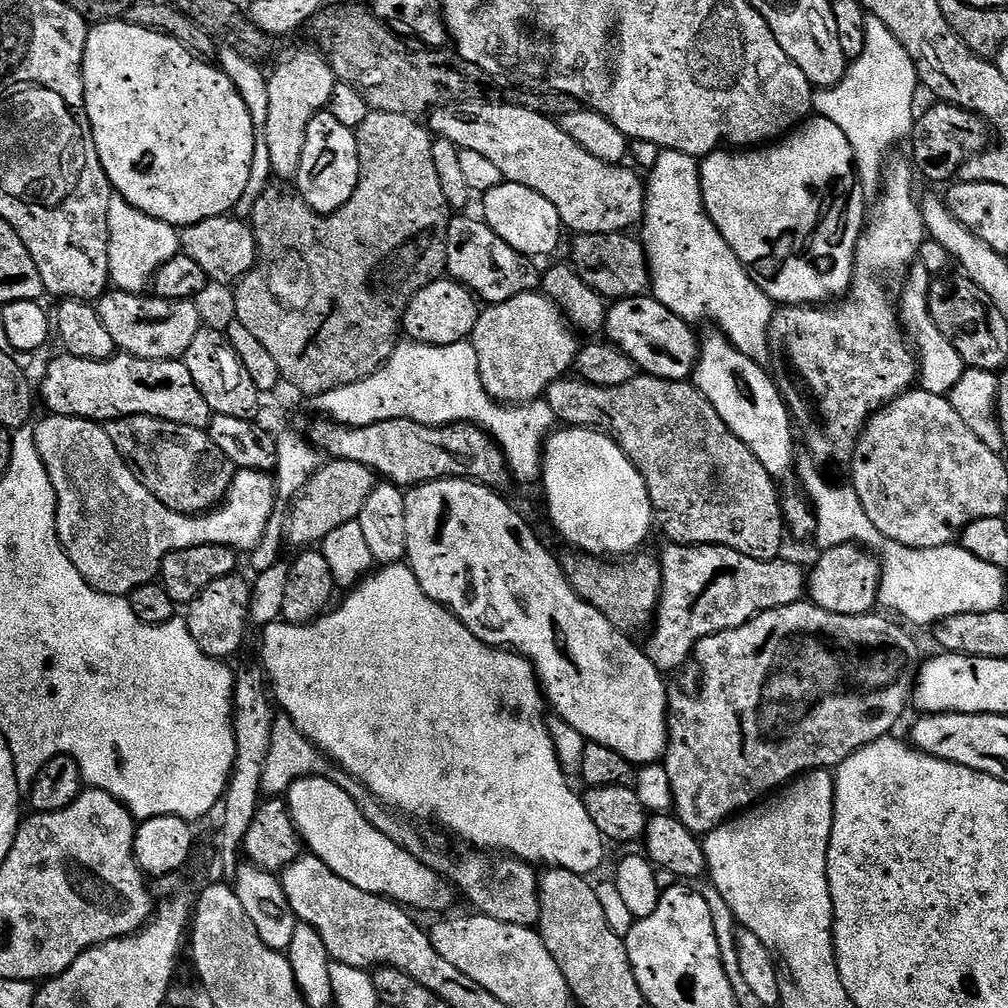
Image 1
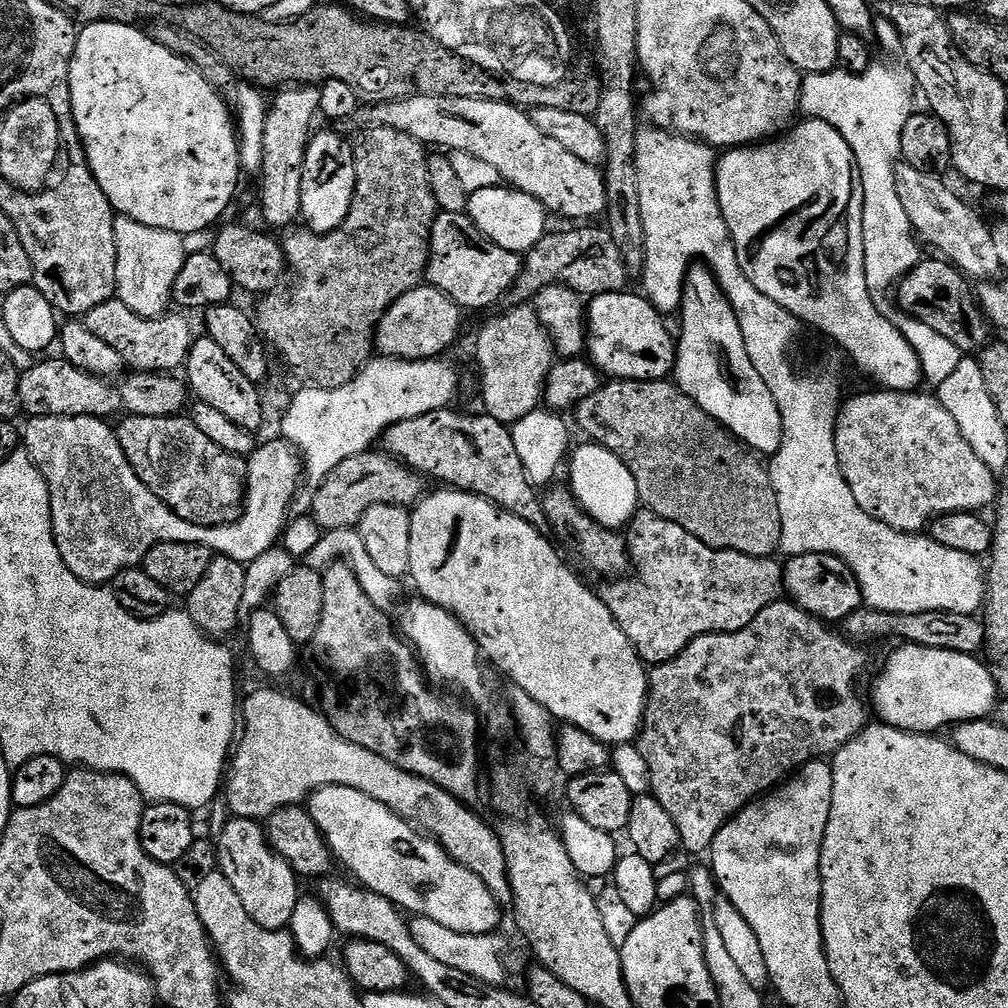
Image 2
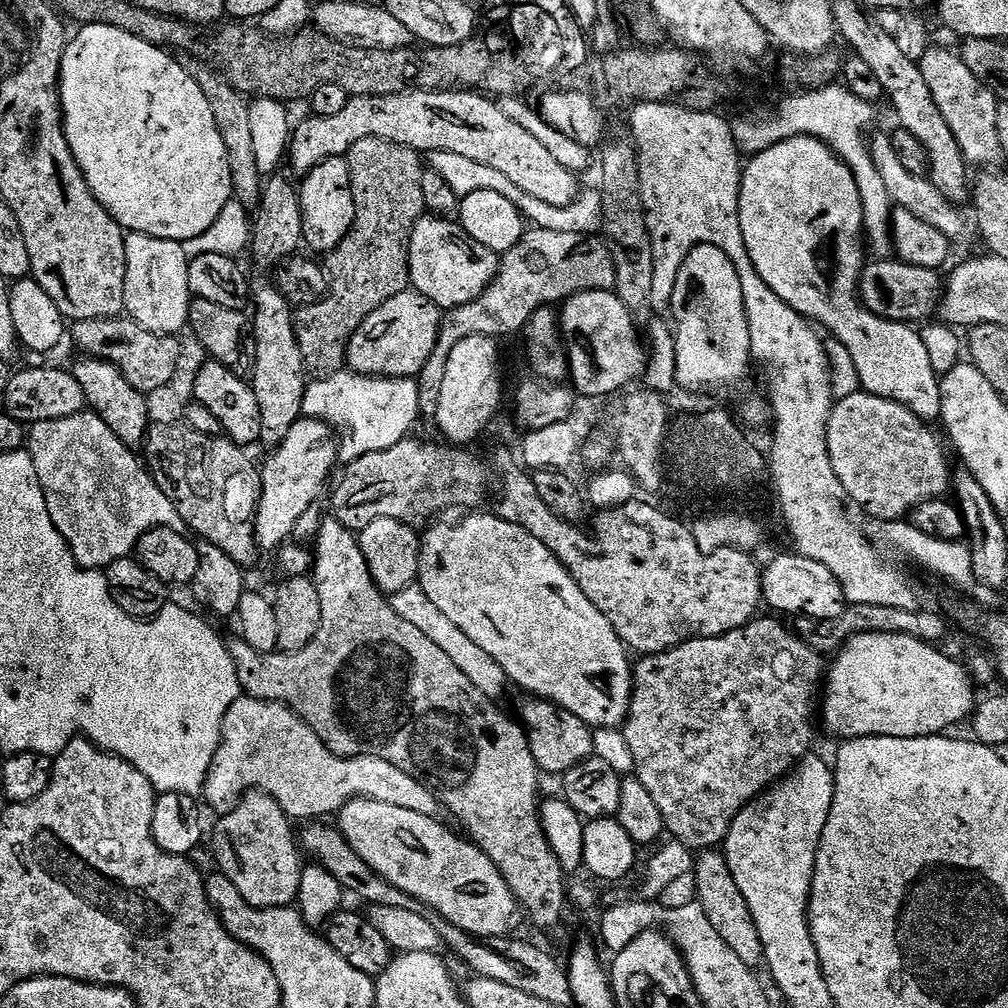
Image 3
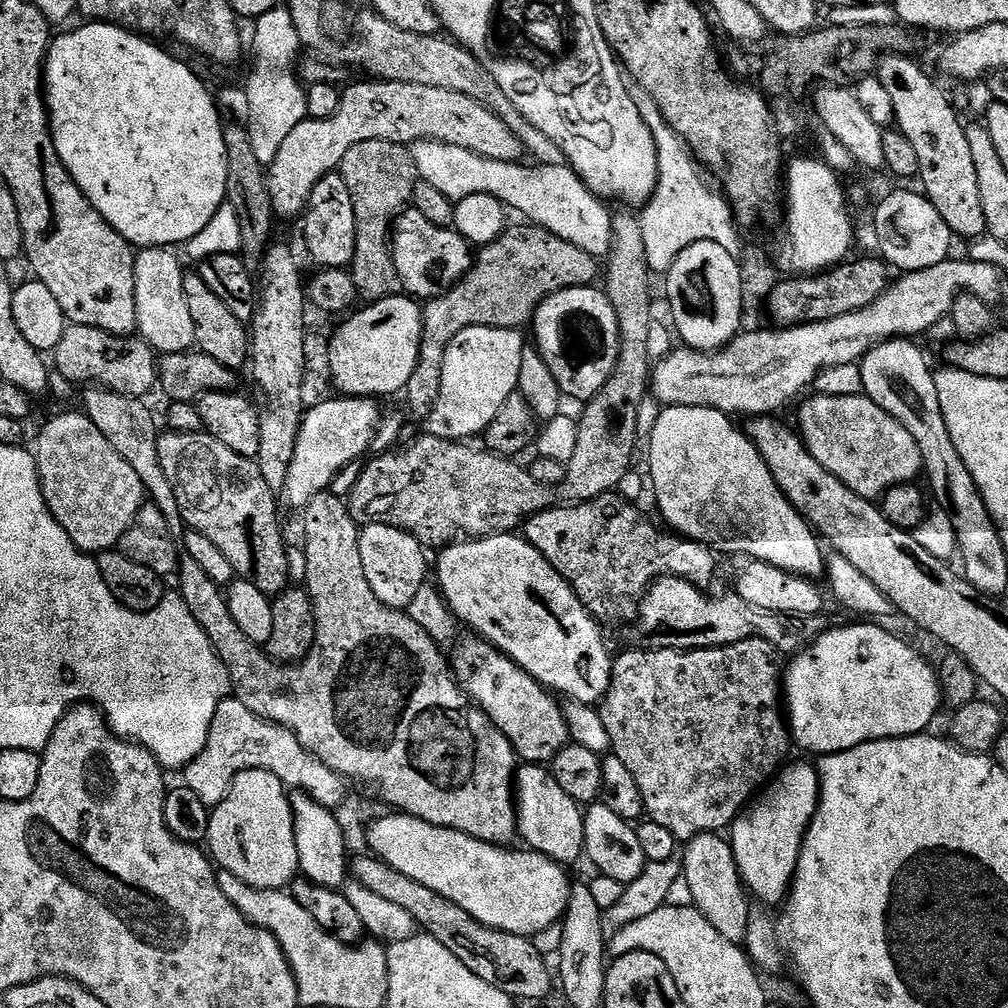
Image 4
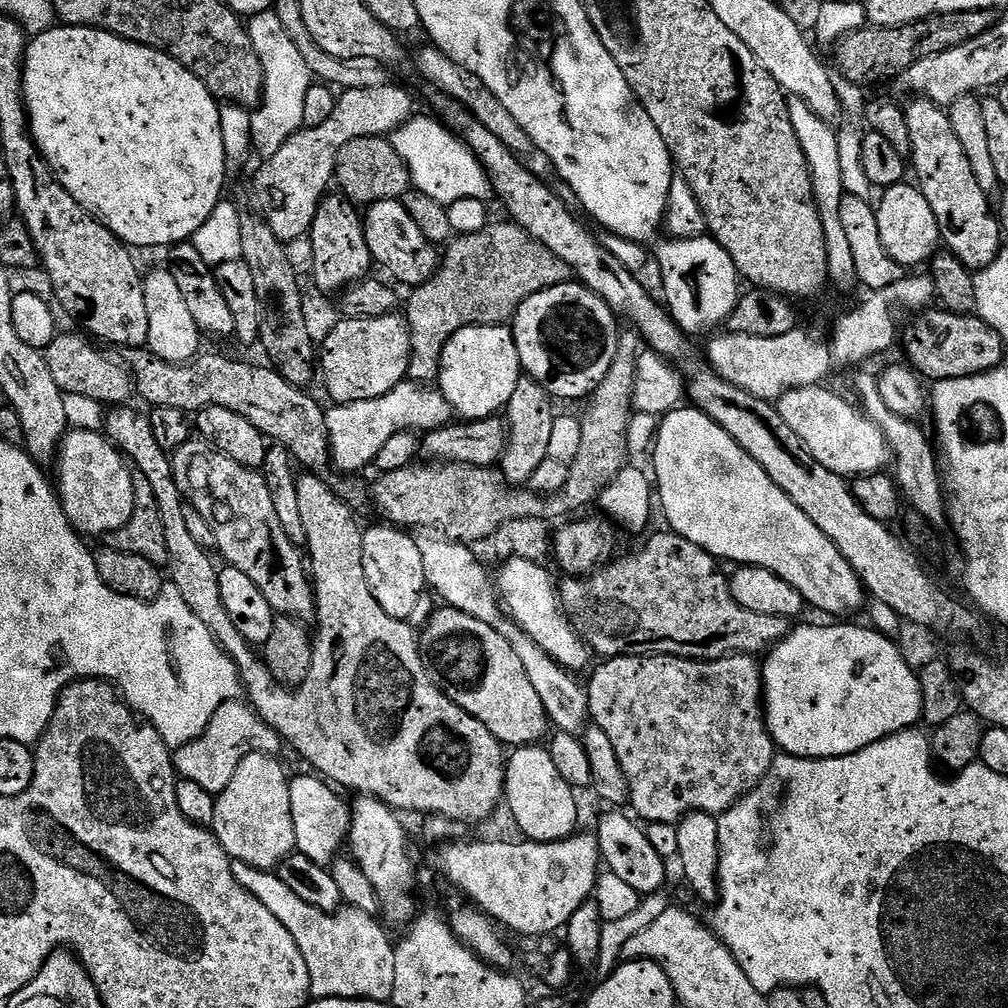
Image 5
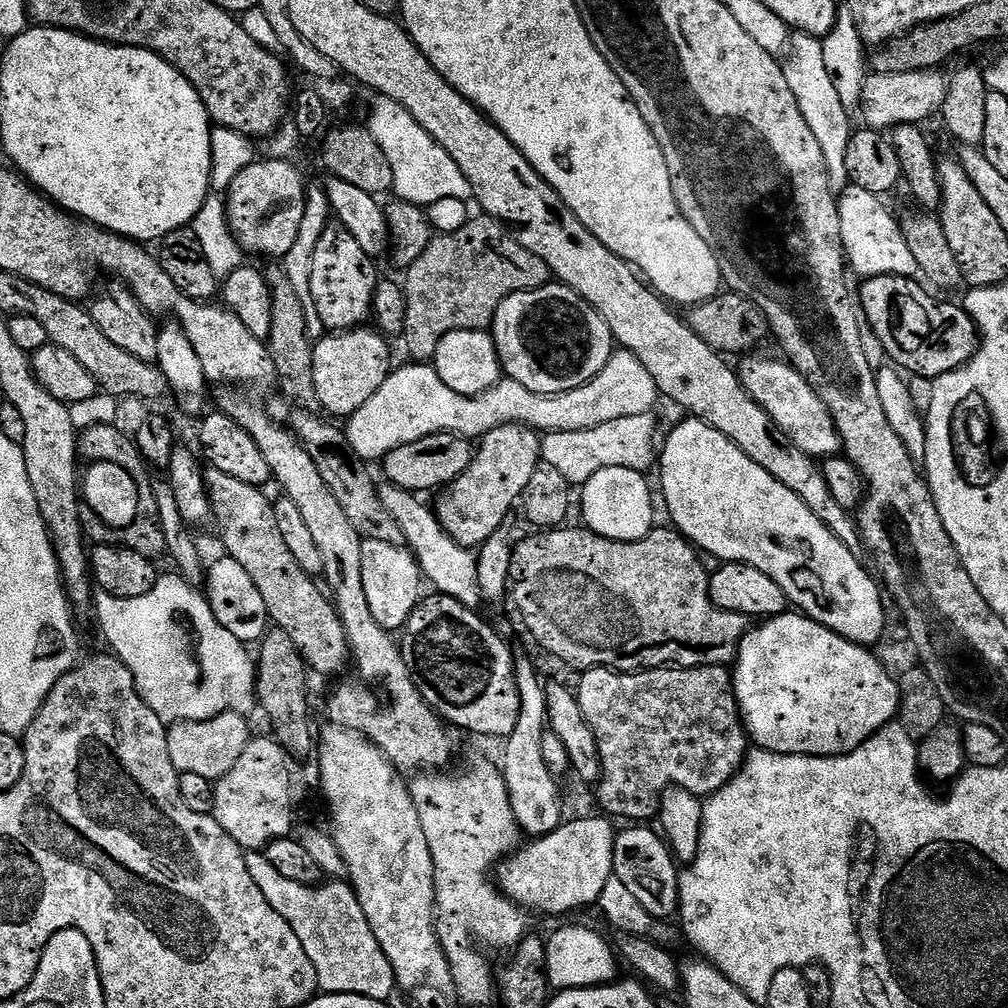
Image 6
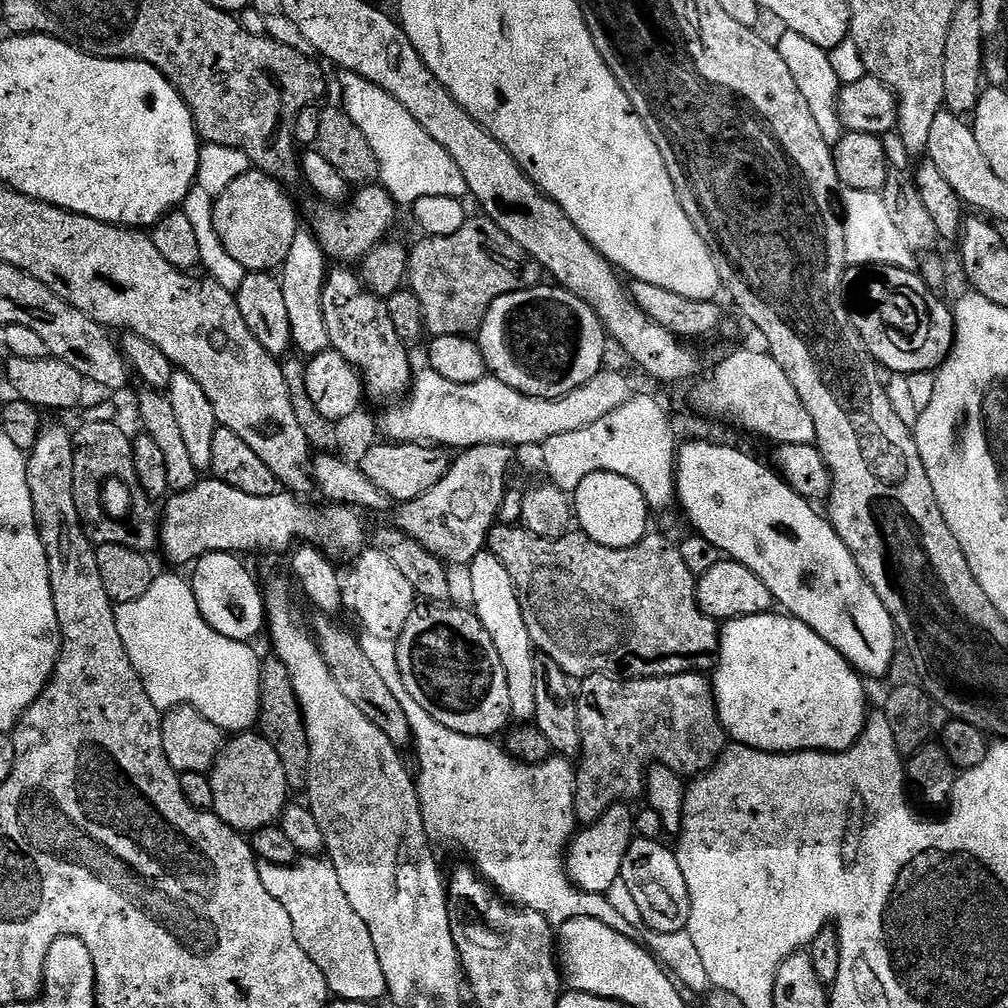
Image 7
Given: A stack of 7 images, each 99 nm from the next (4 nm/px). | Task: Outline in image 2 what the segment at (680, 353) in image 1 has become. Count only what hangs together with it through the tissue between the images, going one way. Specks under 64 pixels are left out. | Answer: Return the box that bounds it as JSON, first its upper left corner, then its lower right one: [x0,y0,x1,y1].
[587,290,677,380]

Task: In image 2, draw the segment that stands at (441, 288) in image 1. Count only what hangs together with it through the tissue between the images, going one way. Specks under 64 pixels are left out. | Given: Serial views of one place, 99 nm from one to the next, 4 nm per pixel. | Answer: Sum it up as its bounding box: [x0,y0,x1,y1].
[374,286,462,360]

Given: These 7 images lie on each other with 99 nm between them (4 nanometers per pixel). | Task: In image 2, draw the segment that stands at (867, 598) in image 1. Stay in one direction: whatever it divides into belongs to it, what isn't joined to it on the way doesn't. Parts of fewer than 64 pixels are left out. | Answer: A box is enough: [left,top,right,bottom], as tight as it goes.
[783,553,864,622]

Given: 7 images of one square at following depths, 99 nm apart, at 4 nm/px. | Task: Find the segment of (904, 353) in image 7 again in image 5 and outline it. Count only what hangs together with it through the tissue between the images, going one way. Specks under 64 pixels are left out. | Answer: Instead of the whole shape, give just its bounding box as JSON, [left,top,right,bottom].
[902,311,1006,381]

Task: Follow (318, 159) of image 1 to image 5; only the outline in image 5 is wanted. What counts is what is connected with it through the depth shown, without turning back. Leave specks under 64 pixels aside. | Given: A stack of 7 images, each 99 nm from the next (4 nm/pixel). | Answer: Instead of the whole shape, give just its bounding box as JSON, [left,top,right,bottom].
[310,194,374,294]

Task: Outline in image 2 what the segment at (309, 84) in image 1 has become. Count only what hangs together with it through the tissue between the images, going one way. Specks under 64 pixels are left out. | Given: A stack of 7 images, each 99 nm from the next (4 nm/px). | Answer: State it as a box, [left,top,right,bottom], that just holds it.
[258,86,320,230]

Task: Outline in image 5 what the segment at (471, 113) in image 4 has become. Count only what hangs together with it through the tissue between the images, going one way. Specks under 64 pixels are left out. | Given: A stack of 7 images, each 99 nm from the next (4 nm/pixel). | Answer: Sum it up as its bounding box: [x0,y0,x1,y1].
[252,82,413,242]

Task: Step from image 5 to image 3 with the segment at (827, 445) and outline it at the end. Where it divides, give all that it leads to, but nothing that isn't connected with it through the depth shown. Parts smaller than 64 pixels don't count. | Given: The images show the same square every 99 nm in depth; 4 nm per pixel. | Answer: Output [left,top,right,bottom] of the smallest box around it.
[828,390,954,521]

